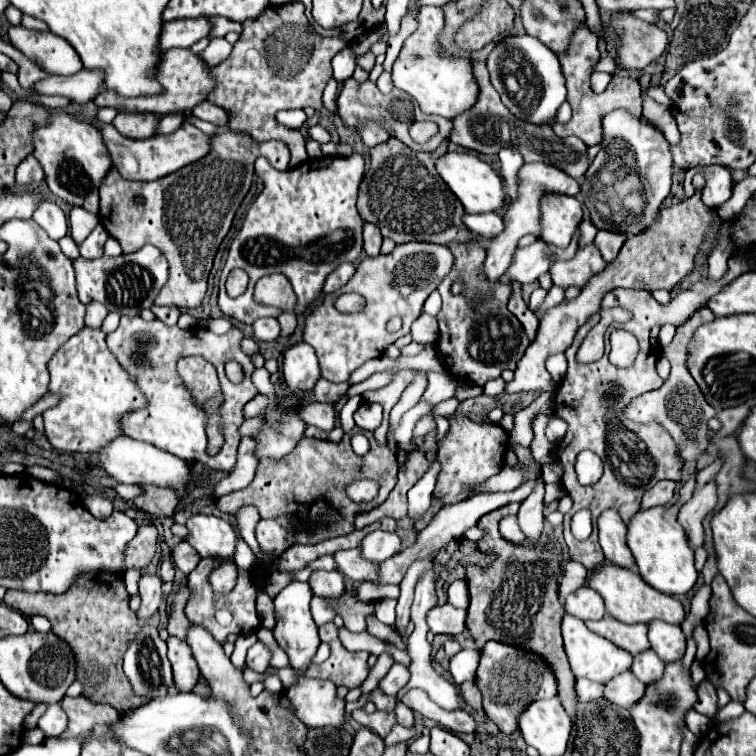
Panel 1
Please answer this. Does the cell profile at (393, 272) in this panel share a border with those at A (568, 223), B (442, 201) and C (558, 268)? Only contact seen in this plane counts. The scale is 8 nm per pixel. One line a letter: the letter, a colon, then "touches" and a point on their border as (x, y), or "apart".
A: apart
B: touches (424, 242)
C: apart

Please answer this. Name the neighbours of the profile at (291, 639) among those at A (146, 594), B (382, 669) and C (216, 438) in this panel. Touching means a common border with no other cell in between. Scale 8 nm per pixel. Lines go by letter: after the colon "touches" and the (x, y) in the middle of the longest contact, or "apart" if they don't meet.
A: apart
B: apart
C: apart

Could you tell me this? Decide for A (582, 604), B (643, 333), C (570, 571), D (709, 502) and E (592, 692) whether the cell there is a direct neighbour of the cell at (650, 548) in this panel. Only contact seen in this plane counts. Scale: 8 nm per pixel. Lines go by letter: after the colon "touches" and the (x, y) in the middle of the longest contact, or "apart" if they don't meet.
A: apart
B: touches (632, 517)
C: apart
D: touches (685, 531)
E: apart

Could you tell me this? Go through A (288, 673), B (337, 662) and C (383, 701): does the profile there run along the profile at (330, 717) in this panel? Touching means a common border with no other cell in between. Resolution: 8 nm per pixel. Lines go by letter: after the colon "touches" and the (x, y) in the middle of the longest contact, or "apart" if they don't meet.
A: touches (293, 684)
B: touches (320, 678)
C: apart

